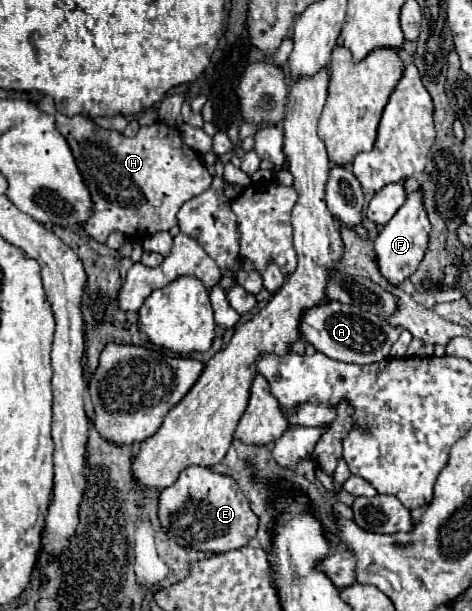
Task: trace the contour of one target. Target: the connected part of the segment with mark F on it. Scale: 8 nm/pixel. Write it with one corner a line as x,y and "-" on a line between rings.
415,190
407,196
405,204
395,212
395,216
385,226
381,226
381,232
375,240
379,270
391,284
401,284
417,270
421,258
425,256
429,234
431,234
431,222
423,208
423,190

